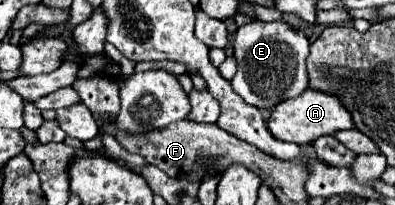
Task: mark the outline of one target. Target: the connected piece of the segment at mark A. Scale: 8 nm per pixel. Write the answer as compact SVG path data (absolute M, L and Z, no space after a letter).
M310 87L296 99L288 99L284 103L280 103L268 121L268 127L272 131L272 135L280 141L288 141L288 143L314 143L318 137L322 135L334 135L336 131L344 131L344 129L352 129L352 117L346 111L346 107L340 103L338 97L322 93L322 91L312 91Z

